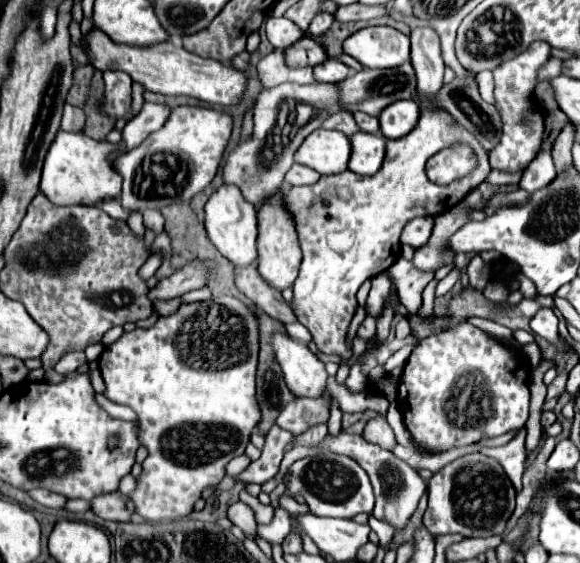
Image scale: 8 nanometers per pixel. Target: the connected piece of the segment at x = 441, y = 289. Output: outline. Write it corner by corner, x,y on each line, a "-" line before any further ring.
452,269
442,281
438,281
438,285
436,285
436,297
444,297
452,289
452,285
456,283
456,279
458,279
458,271

